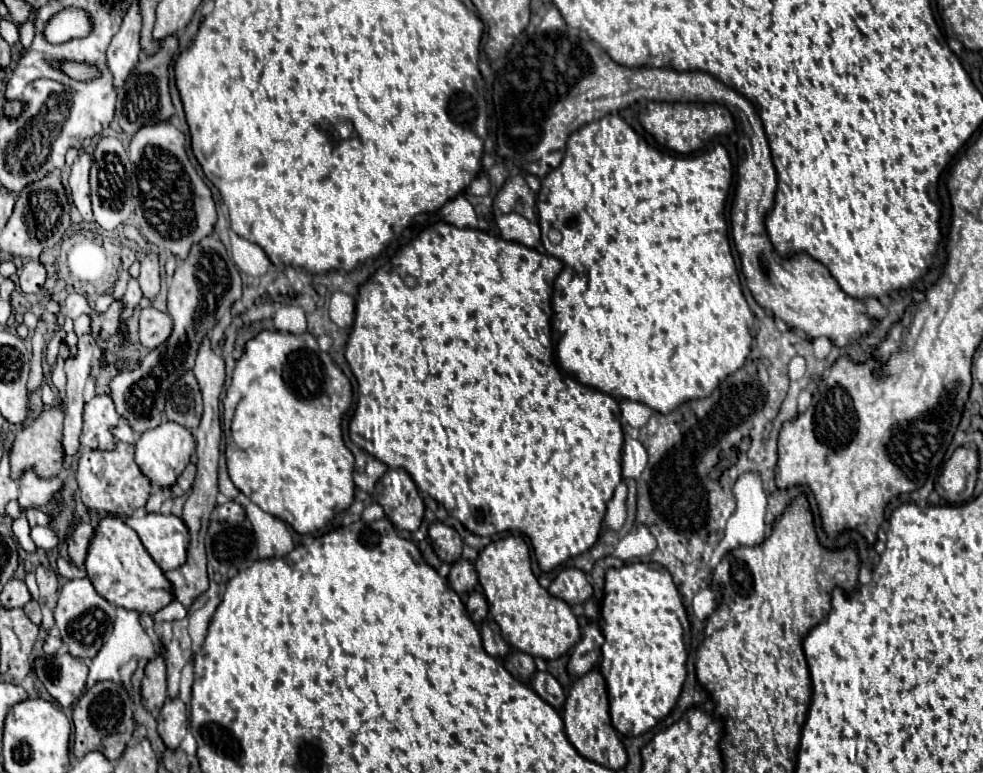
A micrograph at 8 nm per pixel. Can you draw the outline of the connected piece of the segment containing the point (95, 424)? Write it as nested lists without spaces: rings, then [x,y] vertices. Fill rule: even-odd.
[[[96,395],[84,405],[84,427],[82,427],[82,447],[88,449],[110,449],[114,447],[114,437],[110,427],[118,425],[120,417],[114,411],[110,395]]]

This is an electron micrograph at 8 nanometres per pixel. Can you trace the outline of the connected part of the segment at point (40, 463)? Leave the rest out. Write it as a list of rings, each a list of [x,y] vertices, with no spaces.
[[[52,407],[44,411],[40,417],[34,419],[34,423],[26,425],[14,439],[12,449],[10,449],[10,477],[14,481],[20,481],[22,473],[26,469],[34,469],[38,477],[50,479],[54,475],[60,475],[64,469],[64,459],[62,459],[62,419],[64,413],[60,407]]]

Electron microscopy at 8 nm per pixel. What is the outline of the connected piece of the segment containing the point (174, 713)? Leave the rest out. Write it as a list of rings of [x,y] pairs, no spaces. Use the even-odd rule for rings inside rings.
[[[168,699],[158,713],[158,735],[162,737],[168,749],[178,749],[184,735],[188,733],[186,727],[186,707],[180,699]]]

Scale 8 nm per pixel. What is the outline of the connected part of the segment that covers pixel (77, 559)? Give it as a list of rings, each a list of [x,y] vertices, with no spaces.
[[[76,523],[72,527],[70,537],[68,537],[68,555],[76,563],[78,569],[84,569],[84,559],[86,559],[90,535],[92,535],[90,523]]]

